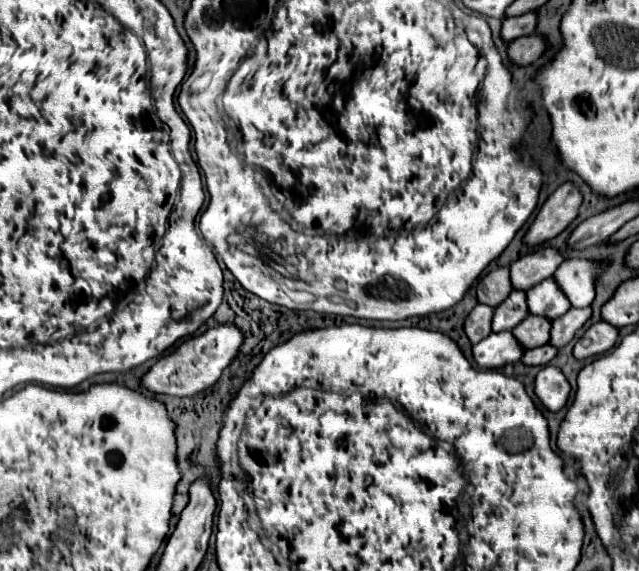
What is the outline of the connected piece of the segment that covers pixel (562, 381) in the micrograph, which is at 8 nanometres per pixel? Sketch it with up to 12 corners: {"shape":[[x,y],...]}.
{"shape":[[544,366],[536,396],[552,412],[564,408],[570,384],[564,372]]}

